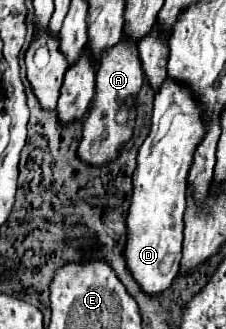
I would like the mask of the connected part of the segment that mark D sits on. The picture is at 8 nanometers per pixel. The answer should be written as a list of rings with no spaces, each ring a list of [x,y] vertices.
[[[165,81],[161,91],[155,95],[149,135],[141,143],[137,153],[137,167],[133,171],[133,195],[131,195],[131,205],[127,213],[127,243],[123,251],[127,259],[127,269],[131,271],[141,291],[147,293],[149,297],[155,297],[167,291],[173,285],[175,275],[179,273],[185,191],[187,191],[185,177],[187,177],[187,169],[191,167],[191,157],[193,157],[195,145],[199,143],[199,137],[203,137],[203,123],[199,121],[199,111],[195,101],[191,101],[187,93],[179,89],[179,85],[175,85],[173,81]]]

